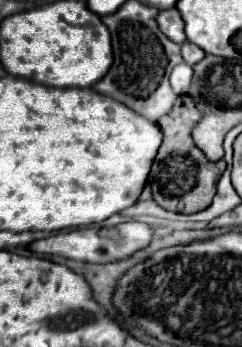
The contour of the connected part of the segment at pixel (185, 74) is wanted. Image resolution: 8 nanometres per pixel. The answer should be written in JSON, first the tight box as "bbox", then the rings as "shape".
{"bbox":[169,62,193,94],"shape":[[[183,62],[183,64],[175,66],[173,72],[171,72],[171,78],[169,78],[171,88],[175,90],[175,94],[187,94],[189,84],[191,84],[191,78],[193,78],[193,70],[191,70],[189,64]]]}

